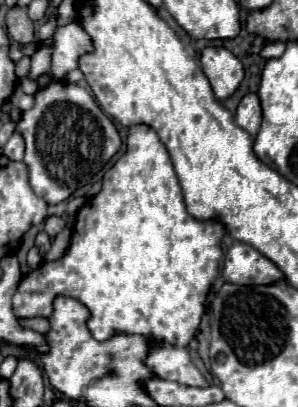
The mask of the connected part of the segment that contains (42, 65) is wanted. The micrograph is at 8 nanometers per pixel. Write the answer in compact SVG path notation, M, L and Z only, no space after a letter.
M46 40L46 42L40 44L36 54L32 56L32 66L30 66L30 72L28 72L30 80L36 80L40 74L50 70L50 54L52 54L52 42Z

